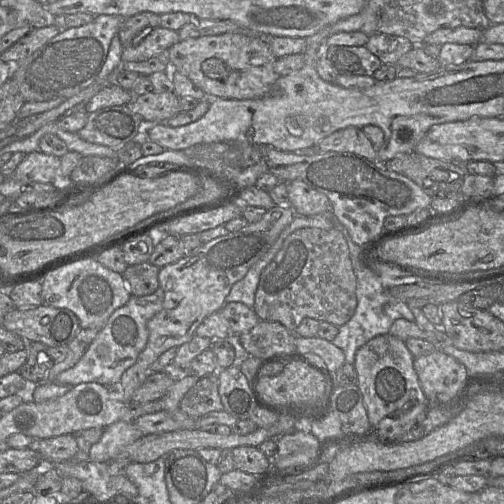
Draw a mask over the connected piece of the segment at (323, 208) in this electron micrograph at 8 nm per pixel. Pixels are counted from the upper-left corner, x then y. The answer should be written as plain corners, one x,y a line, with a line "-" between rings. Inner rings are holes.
303,181
286,182
290,206
296,215
315,216
330,212
331,203
326,195

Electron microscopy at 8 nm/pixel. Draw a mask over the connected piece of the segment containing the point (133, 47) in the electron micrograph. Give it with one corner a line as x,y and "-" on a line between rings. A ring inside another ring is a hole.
158,27
145,28
136,35
130,46
123,47
123,62
139,62
168,51
180,41
178,32

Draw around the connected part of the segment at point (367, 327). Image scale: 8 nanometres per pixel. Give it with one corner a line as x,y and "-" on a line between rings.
336,218
334,228
341,231
347,241
352,267
357,279
357,307
352,318
339,327
339,332
332,343
344,352
347,363
354,364
357,350
372,338
389,333
389,329
395,320
403,318
415,322
415,318
411,309
405,303
389,295
388,289
381,282
381,277
362,265
359,258
360,246
351,240
345,227

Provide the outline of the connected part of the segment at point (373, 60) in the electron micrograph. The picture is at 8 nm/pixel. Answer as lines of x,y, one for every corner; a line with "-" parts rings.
328,45
326,57
344,75
373,76
383,64
366,46

